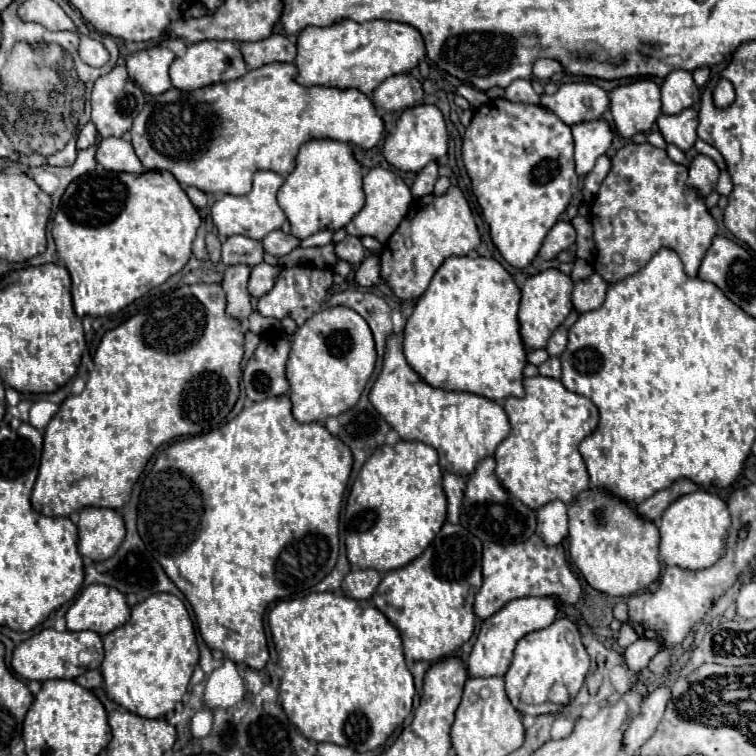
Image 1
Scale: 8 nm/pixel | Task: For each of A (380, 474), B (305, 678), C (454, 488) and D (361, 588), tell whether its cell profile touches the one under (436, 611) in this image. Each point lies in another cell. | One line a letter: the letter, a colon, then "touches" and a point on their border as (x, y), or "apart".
A: touches (419, 555)
B: touches (394, 627)
C: touches (452, 523)
D: touches (377, 586)

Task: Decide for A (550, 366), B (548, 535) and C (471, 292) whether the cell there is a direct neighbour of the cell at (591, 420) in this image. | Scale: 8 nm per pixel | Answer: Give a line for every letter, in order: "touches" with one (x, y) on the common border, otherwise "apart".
A: touches (549, 377)
B: touches (551, 501)
C: touches (514, 396)

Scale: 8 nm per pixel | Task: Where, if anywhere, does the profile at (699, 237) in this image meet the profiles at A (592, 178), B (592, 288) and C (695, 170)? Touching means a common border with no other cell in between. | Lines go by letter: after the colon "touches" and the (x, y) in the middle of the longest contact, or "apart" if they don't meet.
A: touches (602, 181)
B: touches (602, 277)
C: touches (690, 186)

